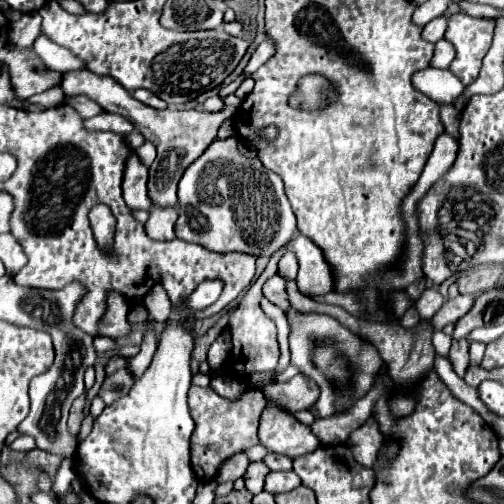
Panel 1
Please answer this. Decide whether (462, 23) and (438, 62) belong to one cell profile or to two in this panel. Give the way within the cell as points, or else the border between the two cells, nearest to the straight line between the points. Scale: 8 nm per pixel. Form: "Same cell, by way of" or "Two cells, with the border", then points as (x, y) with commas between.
Two cells, with the border (443, 37), (446, 37), (454, 45), (454, 48), (456, 49), (456, 57), (454, 58), (454, 61), (450, 64), (449, 69)

